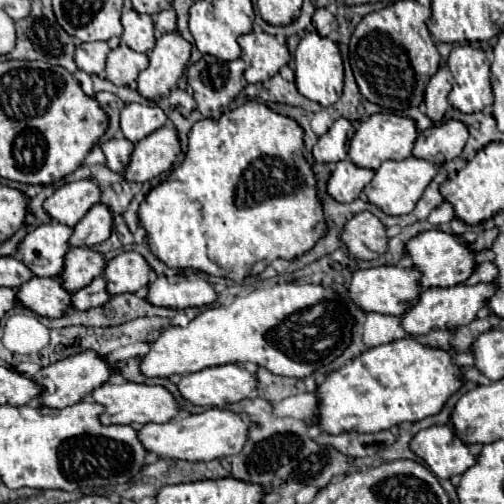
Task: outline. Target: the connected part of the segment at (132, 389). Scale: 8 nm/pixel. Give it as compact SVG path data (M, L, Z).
M120 375L111 376L108 382L96 387L92 393L92 401L104 407L100 415L102 425L144 425L144 423L166 423L170 417L178 413L178 405L174 397L160 385L148 387L140 383L132 383Z

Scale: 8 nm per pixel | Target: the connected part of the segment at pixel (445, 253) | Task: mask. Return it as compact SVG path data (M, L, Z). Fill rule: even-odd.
M424 231L418 233L414 239L408 239L406 243L406 255L412 259L412 267L420 273L420 285L422 287L454 287L464 283L472 269L476 267L474 263L474 251L460 243L456 235L444 233L444 231Z

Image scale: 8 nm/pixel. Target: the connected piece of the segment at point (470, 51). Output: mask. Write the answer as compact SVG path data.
M460 45L448 57L448 69L454 75L450 105L462 113L476 113L492 107L494 95L490 87L490 59L482 49Z

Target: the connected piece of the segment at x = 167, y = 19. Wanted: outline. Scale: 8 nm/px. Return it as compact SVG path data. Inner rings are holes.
M166 9L166 11L158 13L154 25L156 25L158 35L164 35L164 33L172 33L172 31L176 31L176 13L174 13L174 9Z

